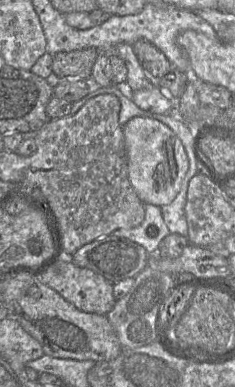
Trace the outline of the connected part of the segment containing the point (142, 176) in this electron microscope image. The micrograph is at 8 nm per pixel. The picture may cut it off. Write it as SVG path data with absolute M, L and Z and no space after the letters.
M134 117L123 126L129 181L144 204L163 206L177 196L189 167L186 150L178 136L165 124Z

